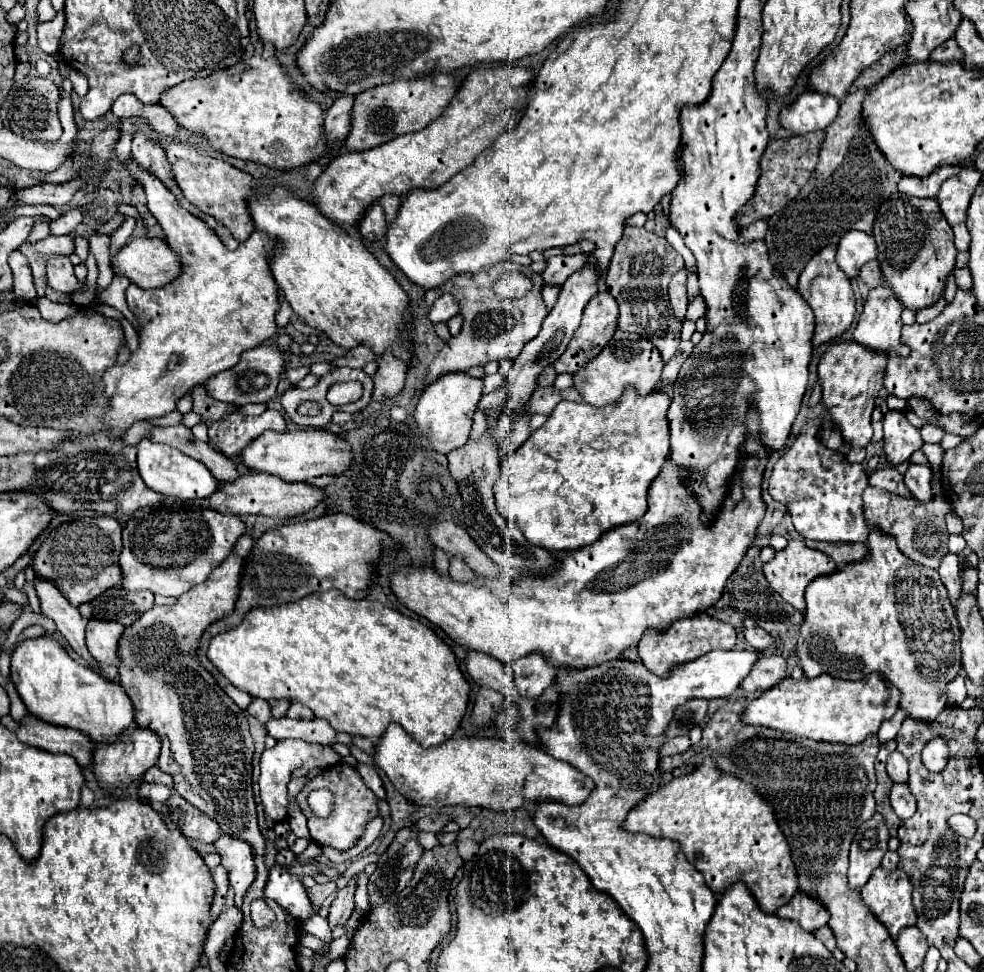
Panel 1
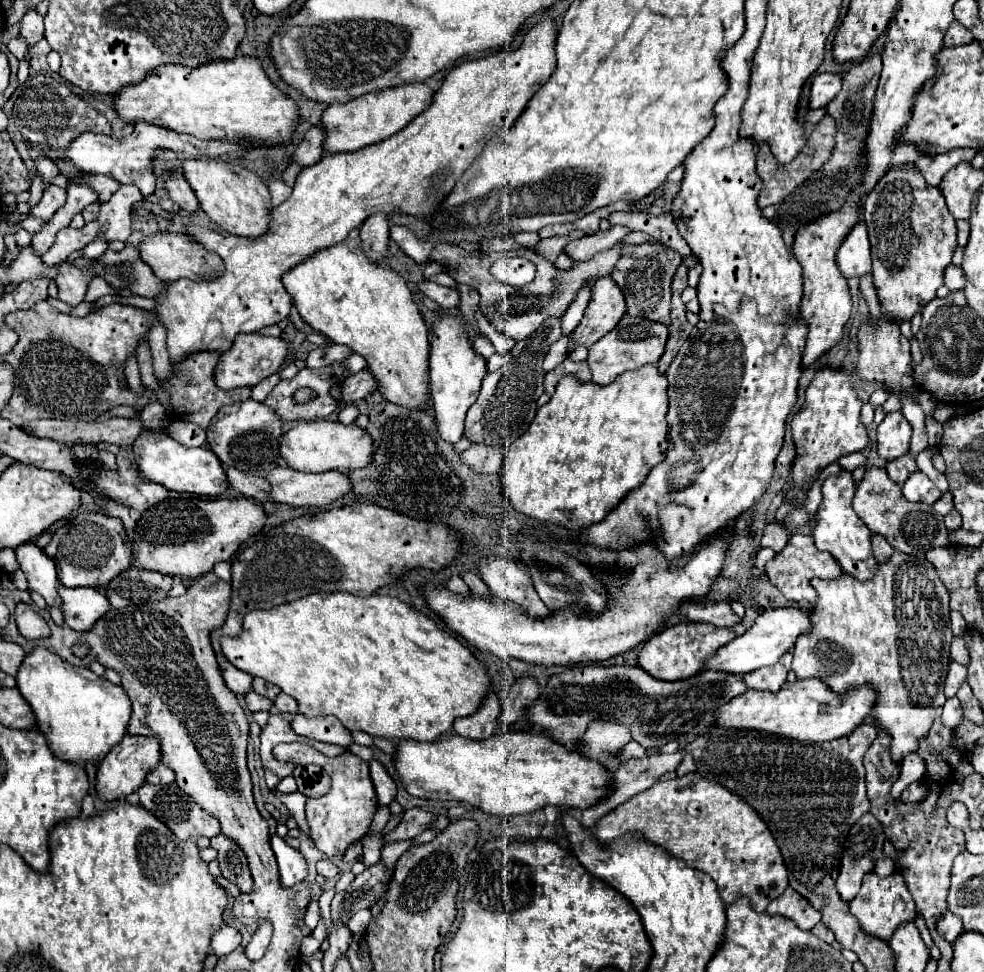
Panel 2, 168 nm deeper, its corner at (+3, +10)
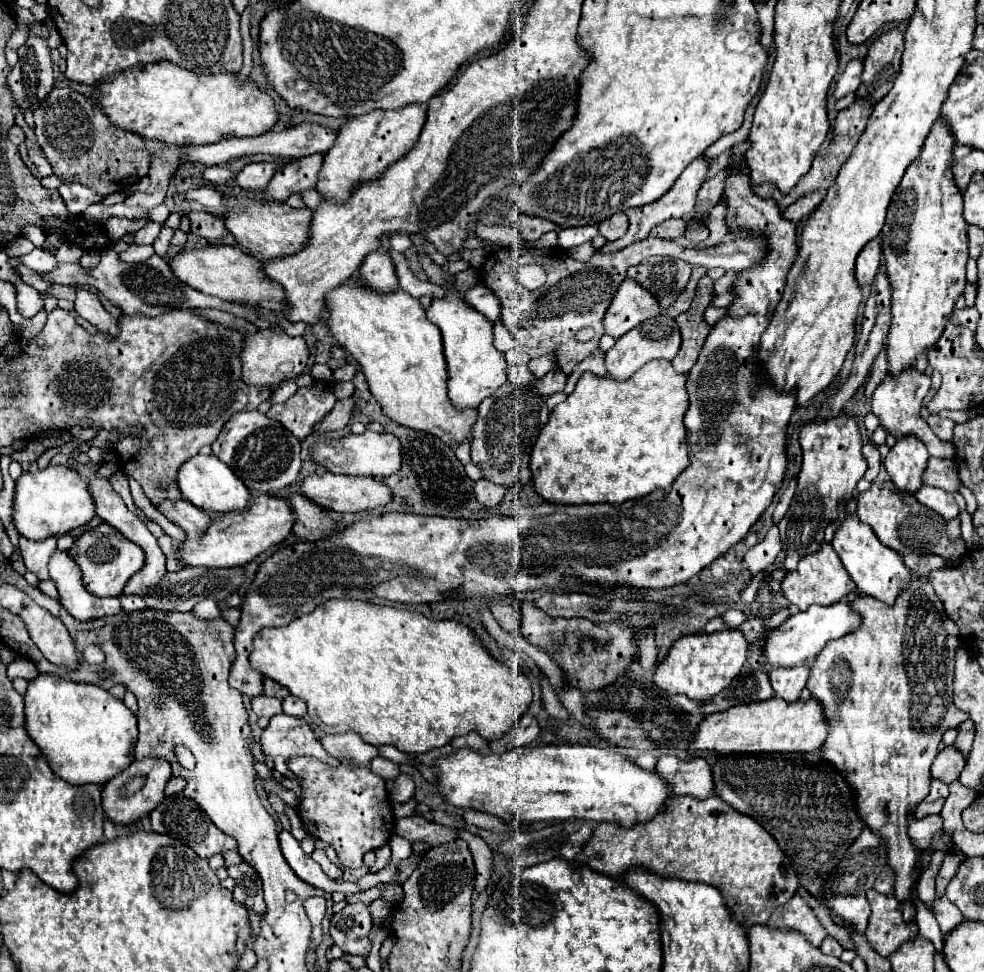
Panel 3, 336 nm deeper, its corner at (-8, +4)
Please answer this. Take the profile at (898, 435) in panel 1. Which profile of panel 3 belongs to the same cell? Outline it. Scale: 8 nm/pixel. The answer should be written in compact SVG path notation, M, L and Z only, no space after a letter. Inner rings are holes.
M908 436L908 438L898 438L896 444L890 448L888 456L884 458L884 466L886 472L890 474L892 482L900 488L900 490L908 490L908 492L916 492L922 484L922 472L926 468L930 454L924 446L922 440L918 440L916 436Z

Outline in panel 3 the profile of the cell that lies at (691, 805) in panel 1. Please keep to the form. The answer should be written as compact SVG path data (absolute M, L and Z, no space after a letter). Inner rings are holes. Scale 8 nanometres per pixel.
M672 796L654 818L624 828L602 822L590 842L576 858L582 864L620 878L628 866L644 866L660 876L676 876L716 886L734 920L744 928L766 924L770 914L786 904L798 888L796 872L782 854L776 840L746 814L740 814L720 796L698 800L694 796Z

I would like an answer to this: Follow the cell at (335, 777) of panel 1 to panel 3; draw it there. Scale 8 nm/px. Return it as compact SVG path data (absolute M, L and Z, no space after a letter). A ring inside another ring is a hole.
M296 756L286 764L304 780L302 792L306 798L298 812L304 828L312 836L318 836L326 844L334 846L342 866L360 868L362 856L368 850L376 850L390 840L394 830L390 800L384 792L384 780L380 776L374 776L370 766L340 764L338 768L332 768L312 756Z

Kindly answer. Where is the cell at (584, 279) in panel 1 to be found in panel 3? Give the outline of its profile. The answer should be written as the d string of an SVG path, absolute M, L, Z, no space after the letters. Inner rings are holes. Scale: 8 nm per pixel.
M550 370L518 392L514 384L504 384L478 406L478 418L472 426L472 462L480 466L484 478L508 488L530 484L530 450L550 416L550 410L546 410L546 400L548 396L562 392L564 384L566 374L562 370Z

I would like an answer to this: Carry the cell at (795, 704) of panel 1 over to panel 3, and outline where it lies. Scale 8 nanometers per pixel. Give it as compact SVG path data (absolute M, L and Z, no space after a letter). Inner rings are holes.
M768 698L762 702L740 704L724 712L716 712L704 718L690 748L708 748L718 754L764 754L764 752L814 752L820 750L828 736L828 722L824 718L824 706L818 698L786 702L784 698Z

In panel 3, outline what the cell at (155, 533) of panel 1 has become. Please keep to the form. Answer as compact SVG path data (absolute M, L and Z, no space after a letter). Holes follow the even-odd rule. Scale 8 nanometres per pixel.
M262 494L254 498L254 502L238 512L222 514L222 518L214 518L214 522L200 534L198 540L184 540L178 544L176 558L184 566L202 566L202 568L240 568L254 560L258 554L286 540L294 524L294 516L290 514L290 506L286 506L284 498L274 498Z

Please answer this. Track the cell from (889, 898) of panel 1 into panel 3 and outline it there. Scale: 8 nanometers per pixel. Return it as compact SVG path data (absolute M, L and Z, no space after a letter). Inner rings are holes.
M868 890L866 898L872 906L872 914L868 918L868 928L864 934L880 956L892 956L904 940L918 936L916 922L904 922L904 906L900 900L896 900L894 894L880 894L876 890Z

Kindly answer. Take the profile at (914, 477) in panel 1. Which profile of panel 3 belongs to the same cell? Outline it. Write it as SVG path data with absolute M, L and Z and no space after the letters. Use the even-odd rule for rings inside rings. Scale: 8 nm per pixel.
M922 486L916 494L918 502L922 502L924 506L940 512L946 520L952 520L954 516L958 516L958 504L954 500L954 496L942 488L932 488L932 486Z

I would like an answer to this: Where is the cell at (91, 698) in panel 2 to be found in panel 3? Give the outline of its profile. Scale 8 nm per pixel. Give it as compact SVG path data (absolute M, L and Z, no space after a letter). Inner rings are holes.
M40 674L28 684L26 730L38 744L54 774L80 784L106 784L134 760L136 714L108 690L96 684L80 684L56 674Z

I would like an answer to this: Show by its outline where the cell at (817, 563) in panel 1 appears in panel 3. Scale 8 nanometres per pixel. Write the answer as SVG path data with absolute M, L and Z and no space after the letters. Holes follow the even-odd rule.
M822 544L822 548L814 554L808 554L806 558L800 560L798 568L794 572L786 572L782 580L782 594L798 608L798 610L808 610L812 604L820 606L832 606L854 592L854 582L850 582L850 576L846 574L846 568L842 566L838 554L834 554L834 548L830 544Z

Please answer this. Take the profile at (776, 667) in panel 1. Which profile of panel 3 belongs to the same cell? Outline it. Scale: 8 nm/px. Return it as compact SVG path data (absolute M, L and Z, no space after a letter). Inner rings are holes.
M794 666L794 668L770 672L770 684L776 696L784 698L786 702L794 702L800 698L806 680L808 680L808 666Z

